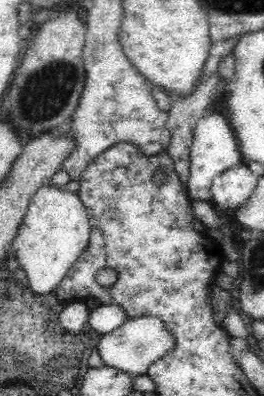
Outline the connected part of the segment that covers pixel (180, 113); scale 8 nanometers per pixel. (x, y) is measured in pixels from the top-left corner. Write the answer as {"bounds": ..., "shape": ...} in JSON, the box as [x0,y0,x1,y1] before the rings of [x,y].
{"bounds":[166,77,219,187],"shape":[[[213,77],[203,80],[192,95],[173,99],[167,111],[167,128],[171,138],[166,151],[172,156],[175,171],[186,187],[189,177],[189,149],[195,125],[206,115],[208,105],[212,105],[212,91],[218,80],[219,78]]]}

